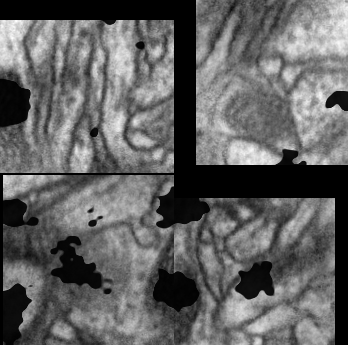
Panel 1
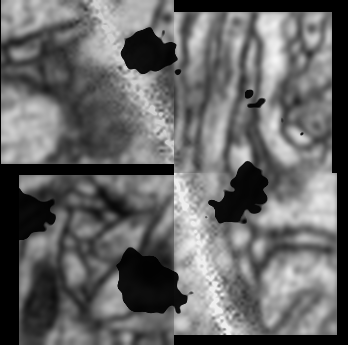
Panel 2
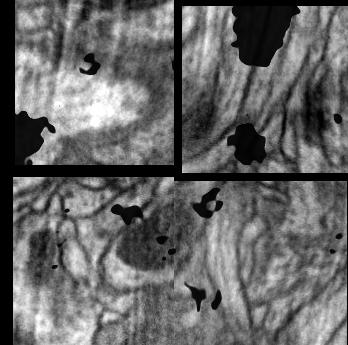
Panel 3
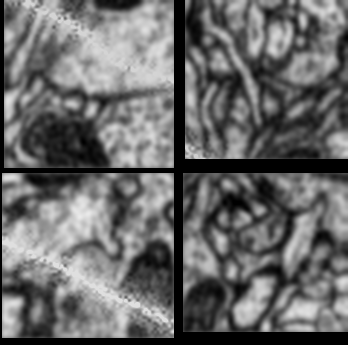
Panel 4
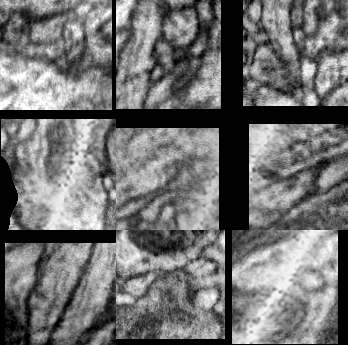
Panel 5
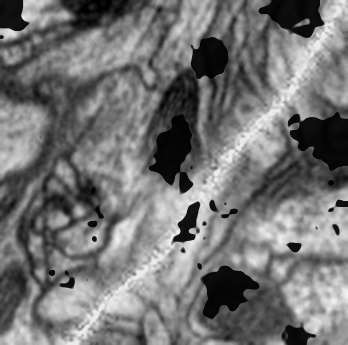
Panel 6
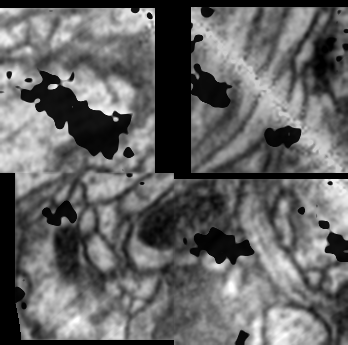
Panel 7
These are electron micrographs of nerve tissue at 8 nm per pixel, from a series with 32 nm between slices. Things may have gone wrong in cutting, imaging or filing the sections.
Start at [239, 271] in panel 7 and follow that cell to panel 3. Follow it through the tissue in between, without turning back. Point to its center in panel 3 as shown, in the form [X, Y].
[190, 320]

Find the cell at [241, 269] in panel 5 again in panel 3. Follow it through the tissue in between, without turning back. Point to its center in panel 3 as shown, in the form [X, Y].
[169, 21]

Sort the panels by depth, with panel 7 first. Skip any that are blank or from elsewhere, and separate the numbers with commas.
7, 3, 5, 2, 1, 6, 4

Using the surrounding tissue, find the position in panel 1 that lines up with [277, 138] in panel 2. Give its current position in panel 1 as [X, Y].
[119, 141]

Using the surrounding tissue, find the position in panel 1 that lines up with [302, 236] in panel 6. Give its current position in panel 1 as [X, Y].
[310, 44]

